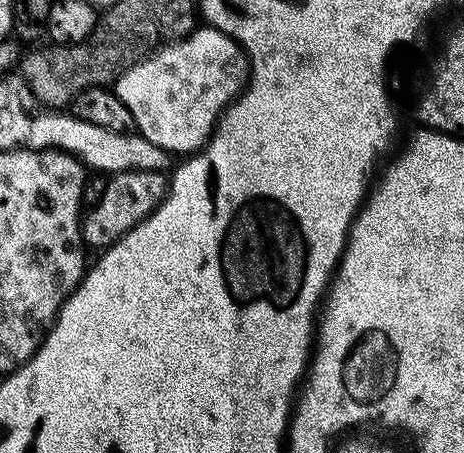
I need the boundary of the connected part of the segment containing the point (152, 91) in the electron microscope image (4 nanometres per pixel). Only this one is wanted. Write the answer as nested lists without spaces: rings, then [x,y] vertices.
[[[202,27],[194,28],[192,33],[188,33],[187,36],[181,38],[180,41],[174,41],[161,46],[160,49],[150,53],[148,57],[132,65],[131,68],[115,82],[115,92],[119,95],[119,99],[123,99],[123,103],[127,103],[127,111],[131,111],[136,132],[140,133],[142,137],[151,139],[151,143],[155,143],[157,147],[168,149],[170,154],[173,155],[177,155],[177,153],[181,153],[180,155],[192,155],[204,149],[206,141],[213,135],[213,127],[217,123],[217,118],[241,96],[247,84],[247,58],[241,46],[238,45],[232,37],[228,37],[223,31],[212,27],[201,28]]]

